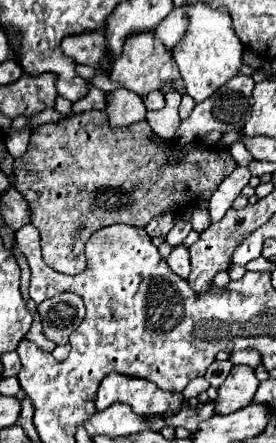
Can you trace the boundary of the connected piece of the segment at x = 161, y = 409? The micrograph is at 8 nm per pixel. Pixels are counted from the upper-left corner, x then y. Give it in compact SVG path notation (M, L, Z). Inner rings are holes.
M106 375L98 389L96 409L104 411L112 403L128 403L134 413L138 415L152 415L152 413L176 413L184 397L182 393L168 393L156 387L152 381L128 377L128 375Z

